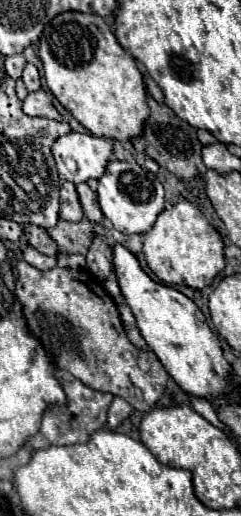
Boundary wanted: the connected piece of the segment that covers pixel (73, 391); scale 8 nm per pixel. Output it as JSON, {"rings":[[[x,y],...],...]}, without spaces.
{"rings":[[[62,379],[60,383],[66,393],[66,403],[64,405],[52,403],[46,409],[40,431],[28,439],[28,445],[36,451],[46,449],[46,445],[76,445],[78,441],[88,441],[94,431],[106,427],[106,413],[114,395],[104,391],[94,391],[78,379]]]}

